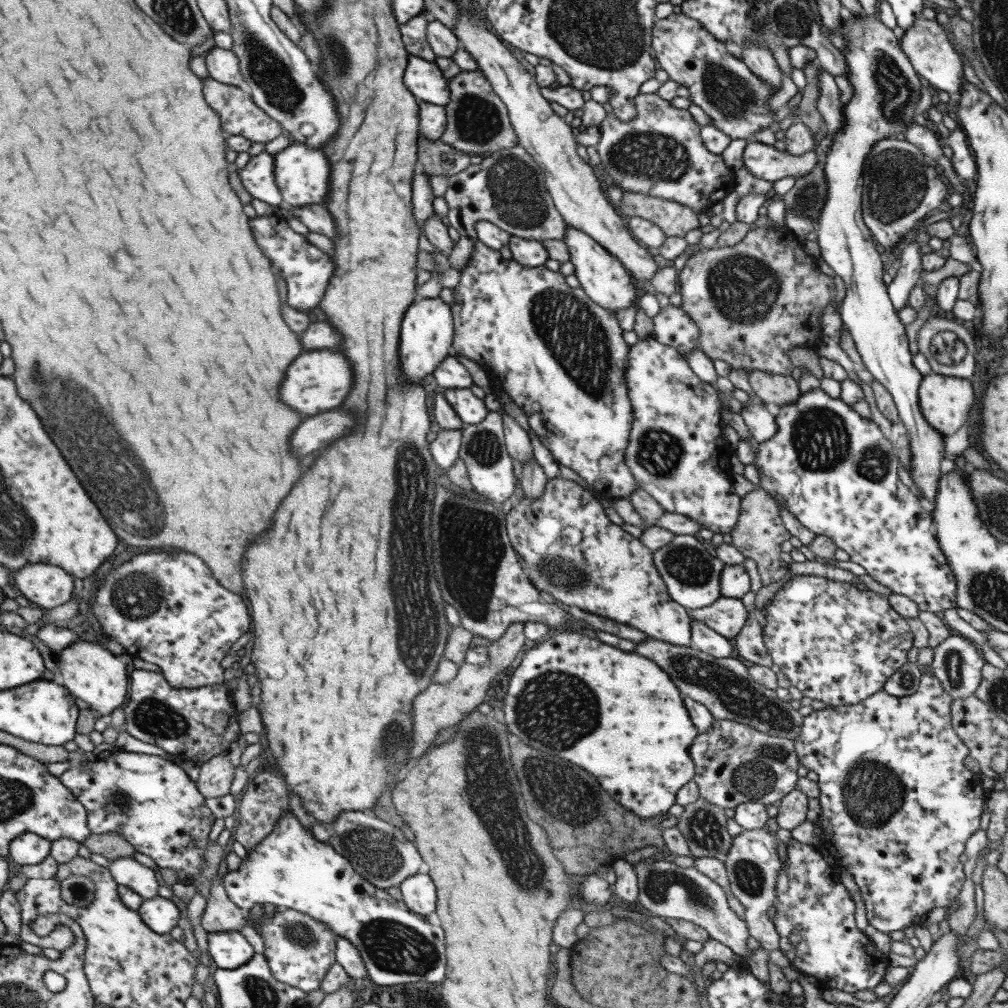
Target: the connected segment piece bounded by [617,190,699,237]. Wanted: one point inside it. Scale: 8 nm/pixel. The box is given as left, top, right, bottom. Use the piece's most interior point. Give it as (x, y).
(674, 219)

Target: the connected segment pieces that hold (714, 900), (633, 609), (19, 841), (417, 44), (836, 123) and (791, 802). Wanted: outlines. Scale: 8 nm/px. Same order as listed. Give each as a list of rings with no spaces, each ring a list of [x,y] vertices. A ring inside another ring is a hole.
[[[641,862],[633,864],[633,873],[637,877],[637,906],[647,909],[655,917],[691,921],[707,931],[709,938],[721,942],[745,961],[751,950],[746,946],[748,930],[727,905],[723,890],[699,873],[695,868],[679,868],[673,862]]]
[[[553,477],[546,480],[539,499],[523,496],[521,501],[513,500],[513,506],[505,517],[505,528],[512,549],[519,554],[520,560],[522,558],[520,564],[528,579],[548,599],[632,626],[655,640],[675,646],[690,646],[689,612],[669,598],[665,583],[654,567],[652,551],[638,538],[625,533],[619,525],[611,523],[594,496],[574,481]],[[567,526],[581,532],[578,544],[566,544],[561,540],[561,530]]]
[[[23,833],[9,844],[8,855],[15,864],[33,866],[50,855],[50,842],[38,834]]]
[[[423,12],[407,20],[407,22],[398,26],[399,38],[401,38],[401,43],[404,44],[409,55],[415,55],[427,62],[434,62],[436,56],[430,49],[425,35],[428,22],[429,18]]]
[[[821,69],[817,73],[818,97],[816,109],[826,124],[827,135],[833,136],[842,127],[842,104],[839,102],[839,90],[833,82],[833,77]]]
[[[790,790],[779,802],[776,816],[770,825],[779,829],[790,830],[801,824],[807,810],[807,796],[799,790]]]

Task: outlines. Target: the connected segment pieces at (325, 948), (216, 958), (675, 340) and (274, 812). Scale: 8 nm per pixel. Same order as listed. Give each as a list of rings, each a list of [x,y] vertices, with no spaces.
[[[280,908],[273,916],[261,914],[254,930],[263,940],[262,955],[273,978],[304,993],[318,988],[327,970],[336,962],[334,950],[337,936],[323,922],[311,919],[307,914]]]
[[[239,931],[210,932],[206,941],[206,950],[216,968],[237,968],[254,953]]]
[[[667,305],[652,316],[652,334],[657,342],[670,346],[685,356],[691,349],[697,349],[699,336],[698,326],[680,307]]]
[[[263,771],[251,780],[247,780],[236,799],[235,825],[231,830],[234,840],[243,846],[245,851],[253,850],[261,839],[264,839],[274,829],[279,817],[285,811],[290,811],[287,800],[289,800],[287,784],[283,778]]]

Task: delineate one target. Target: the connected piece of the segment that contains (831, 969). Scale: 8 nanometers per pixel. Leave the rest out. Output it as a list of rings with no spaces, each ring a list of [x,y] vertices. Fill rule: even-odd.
[[[789,839],[786,844],[787,858],[781,865],[775,884],[775,900],[773,908],[775,915],[770,921],[778,934],[778,949],[785,958],[802,974],[817,979],[819,989],[835,989],[845,993],[855,993],[857,990],[875,988],[883,981],[886,969],[889,967],[885,955],[875,949],[875,946],[865,933],[855,926],[855,908],[853,900],[845,889],[840,888],[840,882],[829,864],[825,863],[818,849],[807,844],[799,844],[795,839]]]

